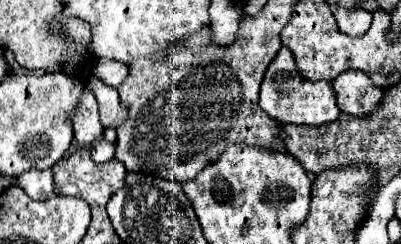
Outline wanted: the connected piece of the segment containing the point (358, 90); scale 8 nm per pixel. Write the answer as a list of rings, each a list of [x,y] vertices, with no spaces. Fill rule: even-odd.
[[[347,70],[333,82],[337,106],[353,118],[371,116],[383,102],[385,88],[373,86],[369,76],[361,70]]]

